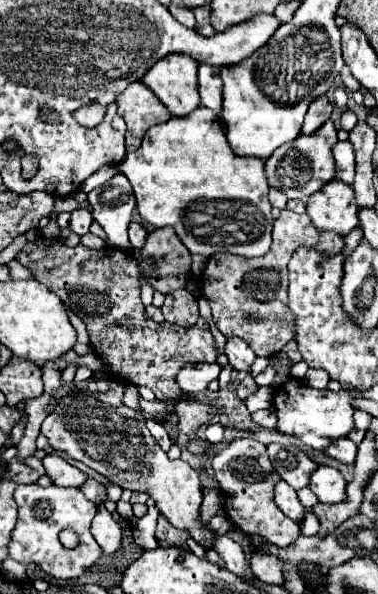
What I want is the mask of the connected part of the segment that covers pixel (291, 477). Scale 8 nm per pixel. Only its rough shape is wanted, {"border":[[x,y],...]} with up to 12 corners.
{"border":[[267,445],[275,471],[293,489],[309,485],[317,467],[303,451]]}

